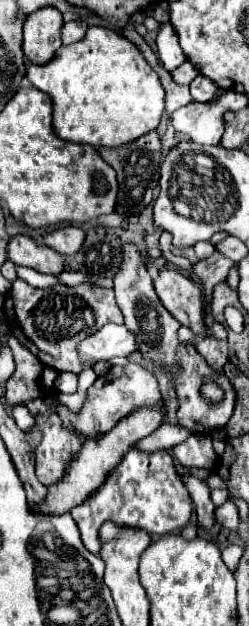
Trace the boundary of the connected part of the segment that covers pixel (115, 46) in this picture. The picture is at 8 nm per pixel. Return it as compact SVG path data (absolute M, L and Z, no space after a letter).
M88 27L82 41L62 45L60 51L56 51L54 59L46 65L34 65L26 61L26 79L30 79L36 89L52 97L56 135L66 141L94 145L96 149L118 147L146 135L148 131L154 131L164 111L164 87L156 71L148 65L148 61L132 41L128 41L120 31L110 27Z

